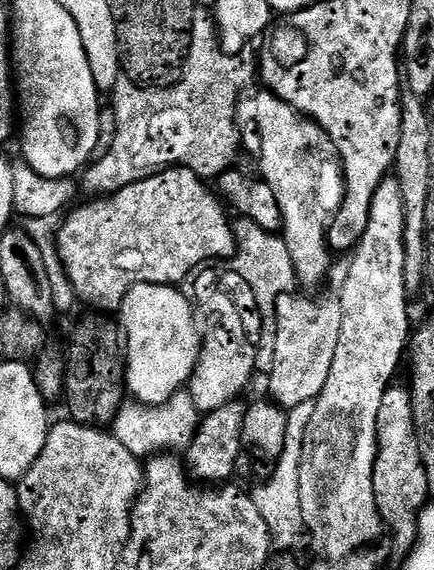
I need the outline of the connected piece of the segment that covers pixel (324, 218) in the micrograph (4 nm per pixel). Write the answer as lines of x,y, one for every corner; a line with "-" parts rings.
261,93
254,98
254,122
262,141
262,178
267,182
265,185
272,195
273,205
275,202
282,213
280,234
286,240
288,256
292,256
297,281
301,285
303,282
306,286
318,286
327,281
332,265
332,251
326,233
346,194
342,159
323,126
275,94

